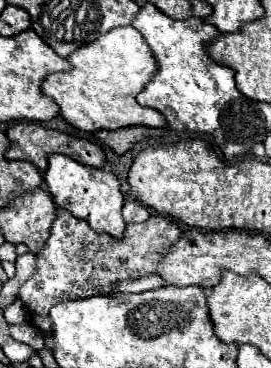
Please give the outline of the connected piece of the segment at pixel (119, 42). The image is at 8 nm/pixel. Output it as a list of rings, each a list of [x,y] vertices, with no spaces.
[[[134,26],[114,28],[106,32],[94,42],[80,46],[68,56],[68,60],[72,64],[72,70],[50,74],[44,80],[42,90],[60,106],[60,114],[70,126],[82,132],[96,132],[104,128],[116,130],[138,124],[160,128],[166,124],[160,112],[136,104],[138,92],[152,80],[158,64],[154,60],[154,54],[150,52],[150,46],[146,44],[146,40],[142,40],[142,34]]]

